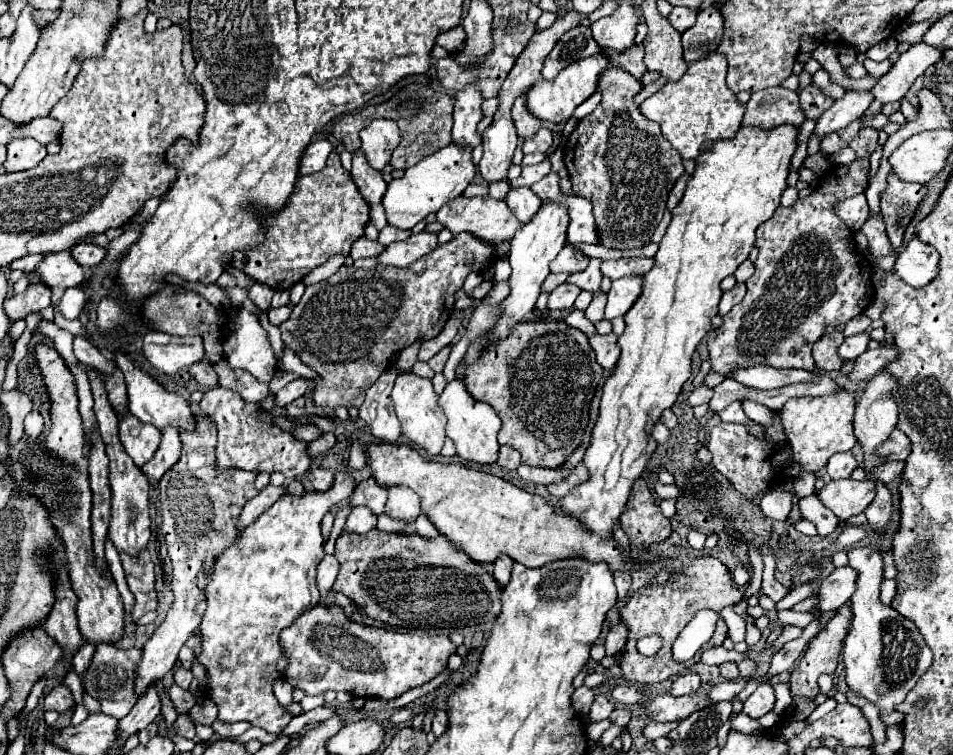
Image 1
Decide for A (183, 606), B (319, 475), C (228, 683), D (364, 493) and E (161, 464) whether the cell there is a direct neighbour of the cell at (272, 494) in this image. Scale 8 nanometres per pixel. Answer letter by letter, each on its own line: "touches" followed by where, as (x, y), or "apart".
A: touches (240, 511)
B: apart
C: touches (261, 514)
D: apart
E: apart

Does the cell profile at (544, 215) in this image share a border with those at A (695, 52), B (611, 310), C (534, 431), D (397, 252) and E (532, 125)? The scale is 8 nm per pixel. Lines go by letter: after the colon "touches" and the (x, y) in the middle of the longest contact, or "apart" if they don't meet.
A: apart
B: apart
C: touches (489, 347)
D: apart
E: apart

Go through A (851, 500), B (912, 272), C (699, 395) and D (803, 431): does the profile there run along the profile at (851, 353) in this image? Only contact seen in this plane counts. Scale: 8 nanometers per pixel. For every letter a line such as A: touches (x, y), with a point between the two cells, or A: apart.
A: apart
B: apart
C: apart
D: apart

